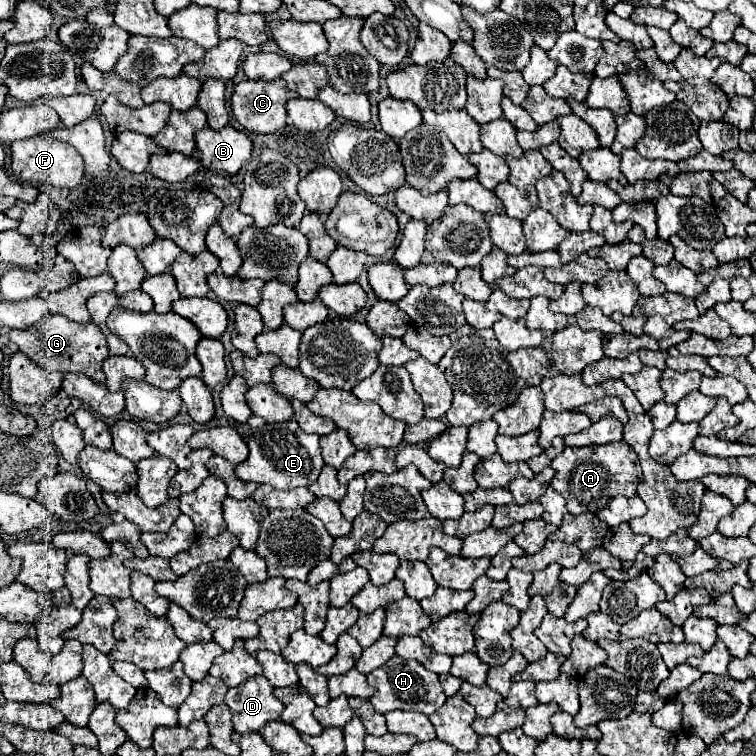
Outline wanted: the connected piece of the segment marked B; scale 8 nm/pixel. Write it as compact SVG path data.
M204 127L196 133L196 147L200 151L202 167L212 173L236 175L244 161L252 155L252 139L248 133L234 127L212 131Z

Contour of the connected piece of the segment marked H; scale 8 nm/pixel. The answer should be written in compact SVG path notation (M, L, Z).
M394 655L388 663L374 669L366 677L368 677L368 683L376 689L370 703L382 715L388 711L394 711L394 709L412 709L412 711L420 711L424 715L432 715L446 701L438 675L428 671L426 667L422 667L418 661L406 661L398 655Z

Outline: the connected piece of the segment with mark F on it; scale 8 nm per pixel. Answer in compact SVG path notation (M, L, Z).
M50 133L14 141L10 143L10 151L12 151L12 171L20 181L48 183L48 185L64 187L64 189L74 189L82 181L84 159L80 157L80 153L70 143L58 141Z

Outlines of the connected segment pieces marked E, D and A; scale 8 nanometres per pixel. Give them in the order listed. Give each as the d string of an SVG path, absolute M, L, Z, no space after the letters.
M294 419L286 423L266 423L262 429L250 435L250 457L244 463L236 465L236 477L252 483L268 483L276 489L306 487L318 479L318 473L324 465L318 439L318 435L304 433Z
M264 675L250 677L242 685L228 689L224 703L232 709L236 733L258 733L266 723L280 719L284 705L272 695L272 685Z
M624 441L588 447L566 447L562 455L552 459L550 465L556 471L550 485L556 493L560 493L566 499L566 509L572 515L598 513L616 495L636 495L638 459L634 457L634 451L626 449Z

